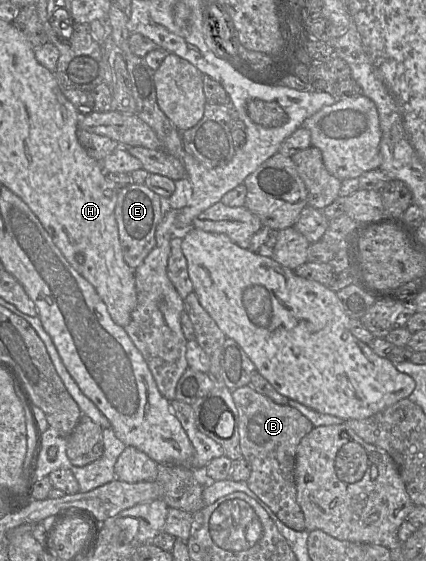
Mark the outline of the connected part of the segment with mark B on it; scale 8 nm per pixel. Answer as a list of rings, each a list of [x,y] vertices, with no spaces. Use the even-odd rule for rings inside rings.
[[[250,385],[233,390],[232,397],[239,416],[240,450],[251,466],[246,481],[249,489],[289,528],[305,530],[304,514],[296,500],[295,463],[298,445],[313,424],[297,409],[275,403]]]

